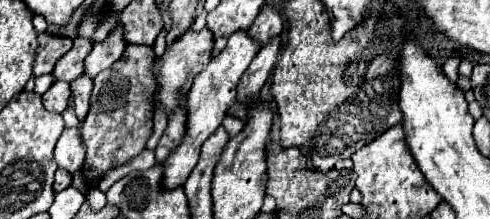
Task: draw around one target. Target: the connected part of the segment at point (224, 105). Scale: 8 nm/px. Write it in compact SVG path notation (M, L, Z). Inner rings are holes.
M244 30L234 32L228 38L226 48L216 58L212 58L212 62L206 66L206 70L202 70L194 78L194 84L188 94L188 112L186 112L188 120L186 120L184 136L182 136L180 144L160 162L162 164L162 182L160 184L164 190L180 188L186 182L186 176L190 176L194 164L198 162L200 146L210 136L210 132L214 132L222 124L226 110L236 102L236 86L238 86L244 70L250 66L250 62L258 54L258 46L260 44L256 40L252 40Z

